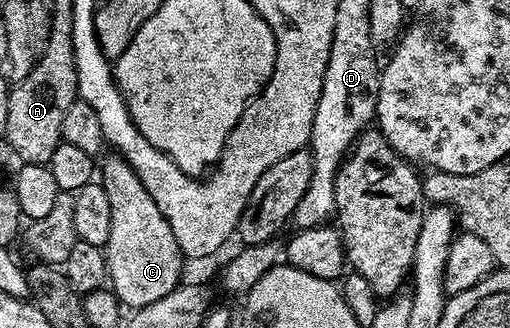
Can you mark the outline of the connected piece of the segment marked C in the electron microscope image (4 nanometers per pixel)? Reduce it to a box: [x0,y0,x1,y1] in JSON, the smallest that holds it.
[98,155,185,308]

